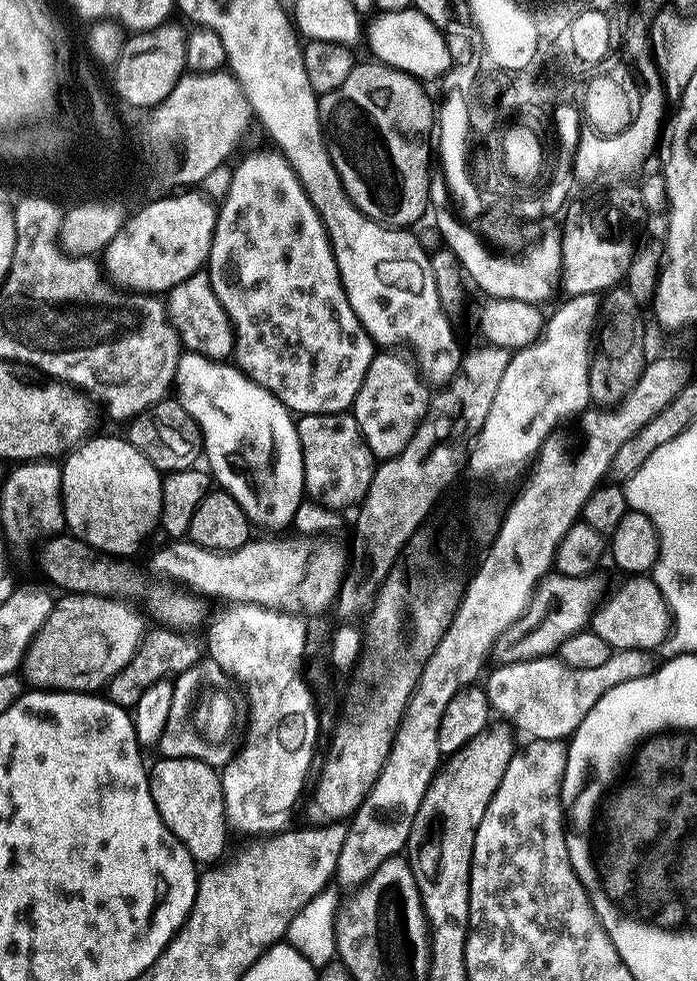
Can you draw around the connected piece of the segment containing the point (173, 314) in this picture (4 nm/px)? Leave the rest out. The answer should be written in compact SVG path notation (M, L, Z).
M207 271L196 272L190 278L186 278L186 282L171 288L166 296L166 307L168 317L175 326L176 333L180 335L181 345L187 351L197 352L211 360L222 361L227 361L233 355L236 333L232 330L222 302L218 302L210 286Z

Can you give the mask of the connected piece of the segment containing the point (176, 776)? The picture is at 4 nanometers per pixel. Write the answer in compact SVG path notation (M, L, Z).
M164 756L148 773L154 806L167 828L186 846L200 866L212 866L228 844L230 825L224 813L224 782L221 773L190 758Z

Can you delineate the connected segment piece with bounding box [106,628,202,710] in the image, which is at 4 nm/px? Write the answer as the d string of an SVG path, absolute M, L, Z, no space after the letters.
M156 628L145 635L144 641L138 646L134 658L114 674L111 684L106 689L107 699L114 701L118 706L129 710L136 707L138 698L154 686L154 682L181 676L190 666L194 666L202 659L202 644L184 632L175 632L172 628Z

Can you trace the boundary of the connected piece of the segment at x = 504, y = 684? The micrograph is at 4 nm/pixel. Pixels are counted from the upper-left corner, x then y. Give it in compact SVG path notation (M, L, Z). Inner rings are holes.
M621 648L613 651L612 656L606 658L606 662L602 662L602 666L593 666L590 670L578 670L566 666L555 655L536 656L533 660L513 660L503 663L492 673L489 671L488 681L483 681L482 684L484 691L488 693L491 711L495 715L497 712L498 715L505 716L509 720L505 721L517 733L525 732L525 737L534 740L564 740L571 737L582 722L582 718L586 718L586 714L594 710L602 694L614 690L614 686L622 686L622 682L634 682L634 678L646 678L658 667L657 657L646 648Z

